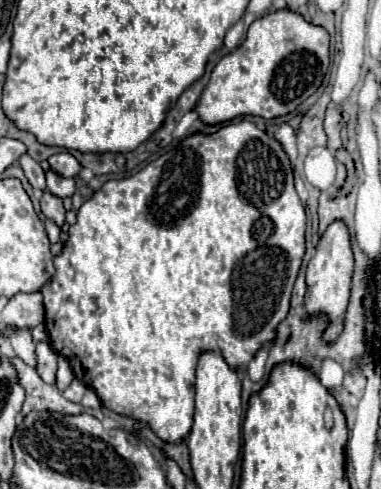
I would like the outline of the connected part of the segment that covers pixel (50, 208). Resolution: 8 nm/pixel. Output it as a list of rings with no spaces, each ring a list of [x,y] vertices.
[[[44,192],[42,200],[40,200],[40,206],[42,206],[42,214],[46,216],[46,220],[52,220],[56,226],[62,228],[64,216],[66,216],[62,200],[54,200],[54,196],[50,196],[50,192]]]

